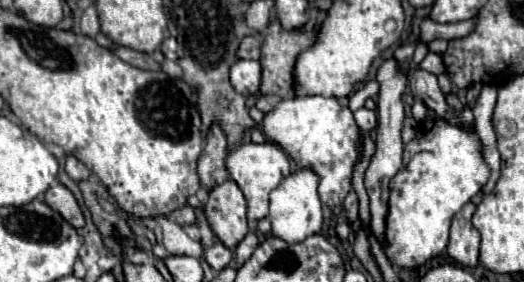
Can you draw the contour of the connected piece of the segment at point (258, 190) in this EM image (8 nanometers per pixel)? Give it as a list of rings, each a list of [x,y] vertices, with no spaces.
[[[244,142],[226,156],[226,168],[230,170],[230,178],[244,192],[244,198],[248,202],[248,220],[262,220],[268,216],[270,190],[276,188],[282,182],[282,178],[290,174],[290,160],[284,154],[284,150],[274,142],[264,142],[264,144]]]

